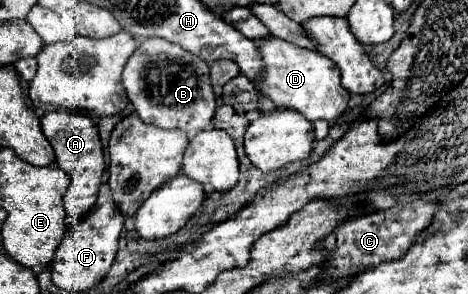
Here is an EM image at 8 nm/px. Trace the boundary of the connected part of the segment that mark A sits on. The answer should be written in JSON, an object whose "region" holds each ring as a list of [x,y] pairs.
{"region":[[[51,111],[41,119],[41,127],[55,151],[55,163],[69,175],[69,181],[71,181],[69,189],[65,193],[65,199],[63,199],[65,213],[69,217],[81,219],[93,209],[93,205],[97,201],[97,191],[101,185],[101,175],[105,171],[103,147],[99,141],[97,125],[93,123],[91,117],[81,115],[81,113]]]}

